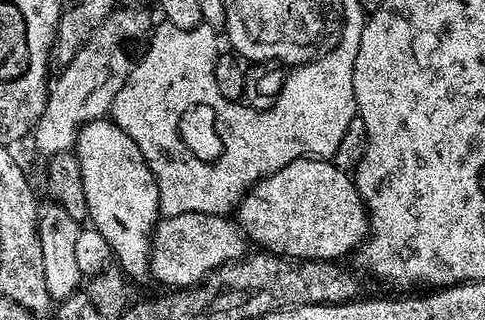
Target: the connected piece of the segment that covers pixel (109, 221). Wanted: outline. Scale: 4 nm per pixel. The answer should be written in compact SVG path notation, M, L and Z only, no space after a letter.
M103 118L88 122L78 131L76 155L84 178L84 198L88 198L89 223L104 234L117 267L127 277L145 277L150 270L150 237L160 219L160 194L140 146L113 119Z

